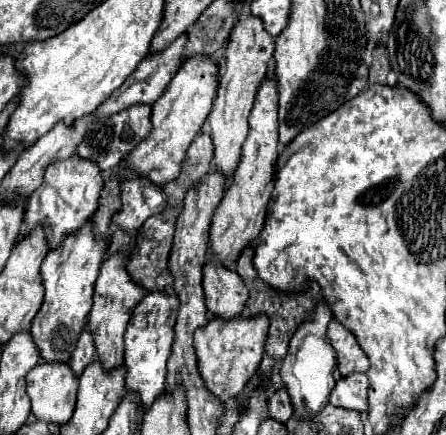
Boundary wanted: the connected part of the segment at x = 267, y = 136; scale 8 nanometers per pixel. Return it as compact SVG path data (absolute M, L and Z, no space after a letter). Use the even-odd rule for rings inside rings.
M267 77L263 79L255 105L249 117L249 137L243 145L241 163L233 175L231 187L225 191L219 207L215 209L211 231L209 231L209 247L213 255L227 267L237 261L243 247L253 243L261 229L267 215L267 205L273 193L275 183L275 169L277 169L277 155L279 155L279 123L277 123L277 79Z

